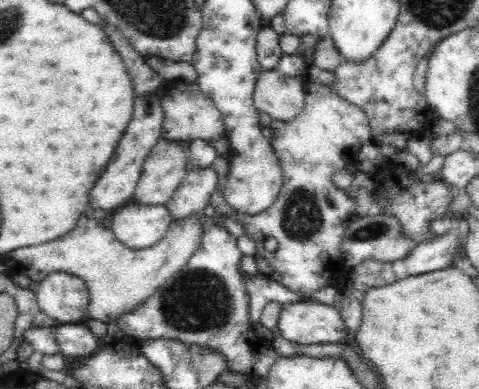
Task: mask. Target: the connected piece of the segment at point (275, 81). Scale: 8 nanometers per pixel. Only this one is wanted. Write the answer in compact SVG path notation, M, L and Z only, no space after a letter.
M275 68L262 71L254 87L253 101L254 106L259 112L268 114L273 120L288 122L298 118L302 114L305 104L305 90L303 90L303 75L294 78L280 74Z

